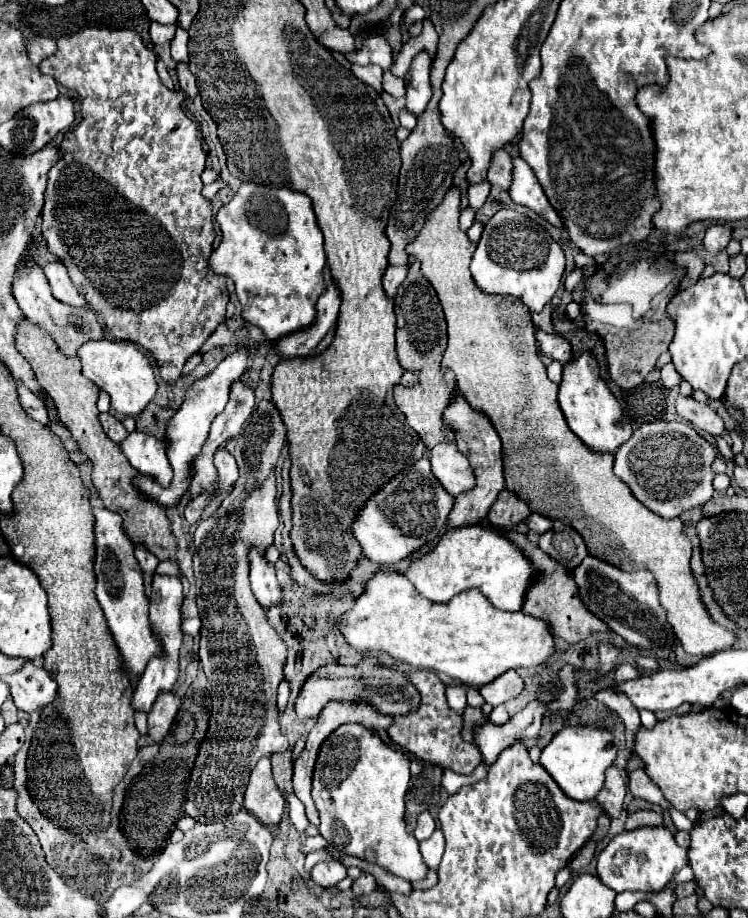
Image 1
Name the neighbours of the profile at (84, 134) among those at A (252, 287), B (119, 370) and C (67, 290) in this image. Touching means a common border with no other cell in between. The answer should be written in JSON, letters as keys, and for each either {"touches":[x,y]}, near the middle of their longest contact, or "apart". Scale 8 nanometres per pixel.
{"A":{"touches":[211,269]},"B":{"touches":[128,341]},"C":{"touches":[72,282]}}

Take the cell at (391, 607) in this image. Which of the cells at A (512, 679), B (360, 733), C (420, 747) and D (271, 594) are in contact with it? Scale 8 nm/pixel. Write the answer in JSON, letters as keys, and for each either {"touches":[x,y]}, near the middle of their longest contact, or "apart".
{"A":{"touches":[498,676]},"B":"apart","C":{"touches":[428,669]},"D":"apart"}

